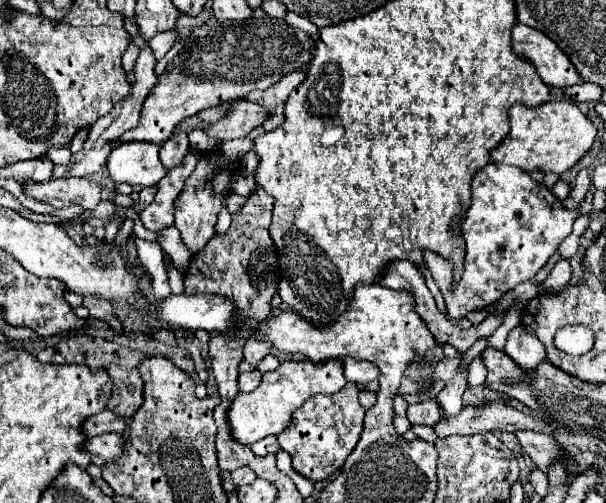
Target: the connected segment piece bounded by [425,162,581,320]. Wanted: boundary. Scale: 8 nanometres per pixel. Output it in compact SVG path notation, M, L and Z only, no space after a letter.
M495 162L475 172L471 198L463 220L463 239L467 246L465 270L455 290L451 290L451 264L433 252L425 252L425 262L445 296L451 320L461 320L473 310L493 306L505 292L531 280L547 264L555 248L571 234L573 222L581 214L581 210L565 210L561 200L525 170Z

